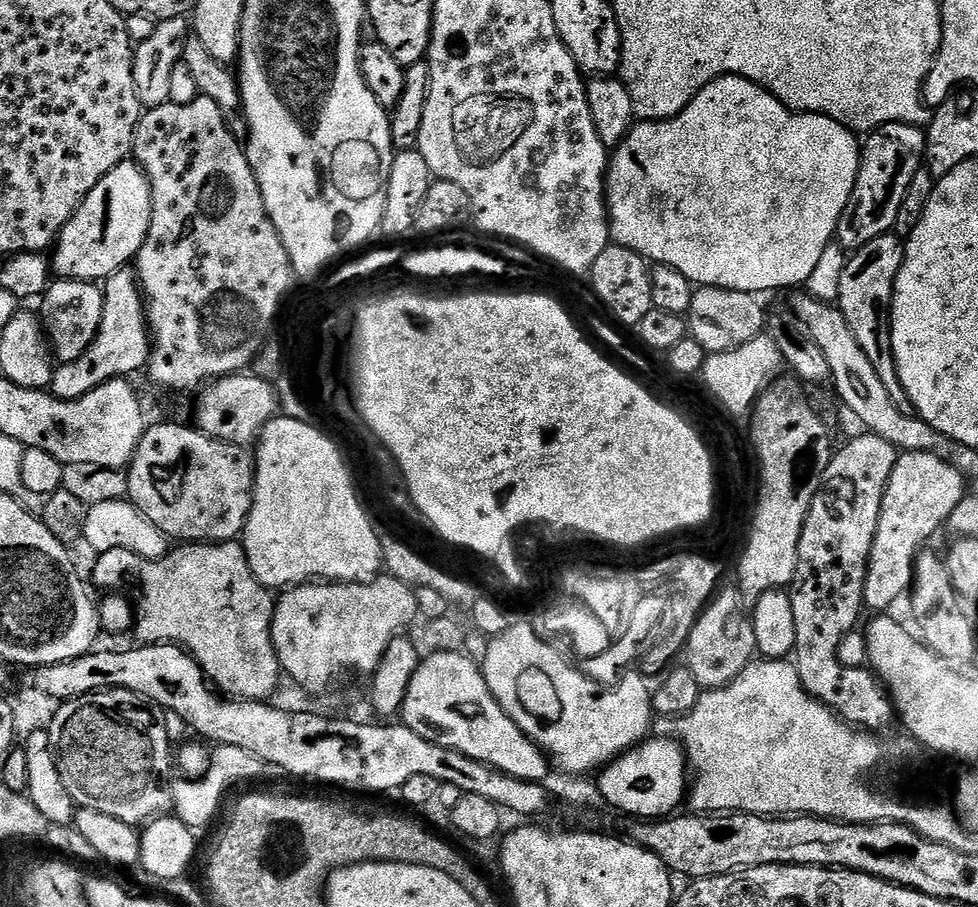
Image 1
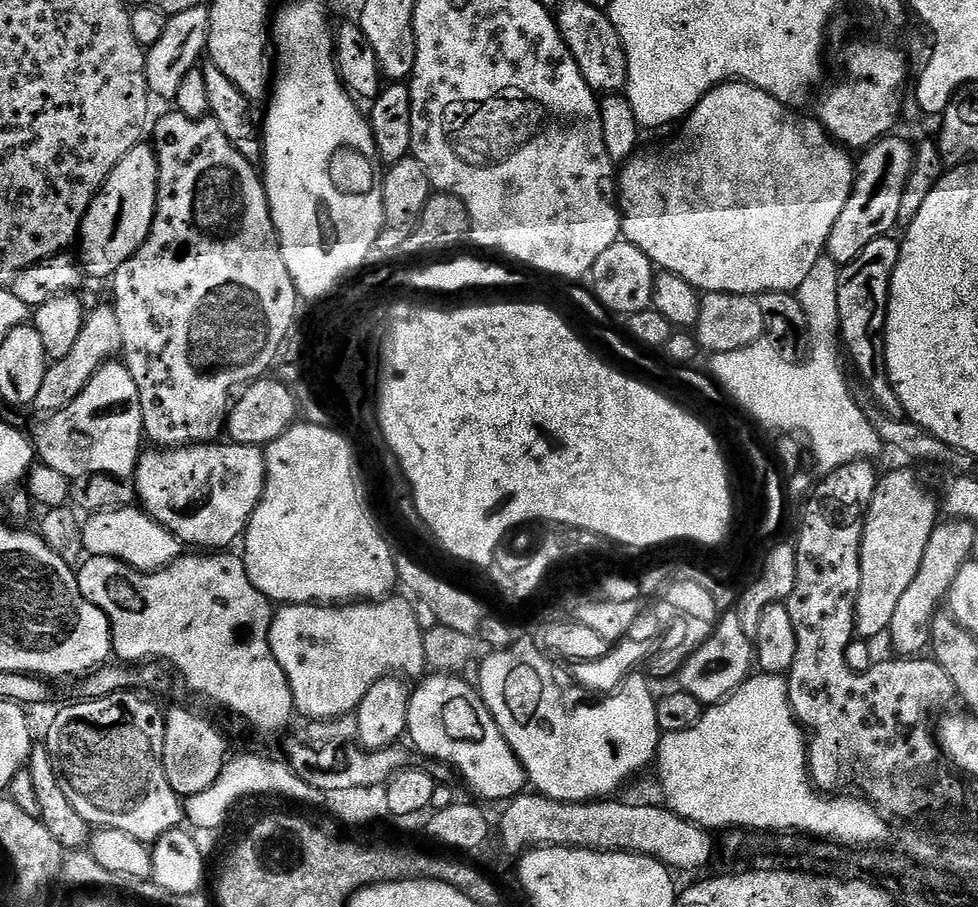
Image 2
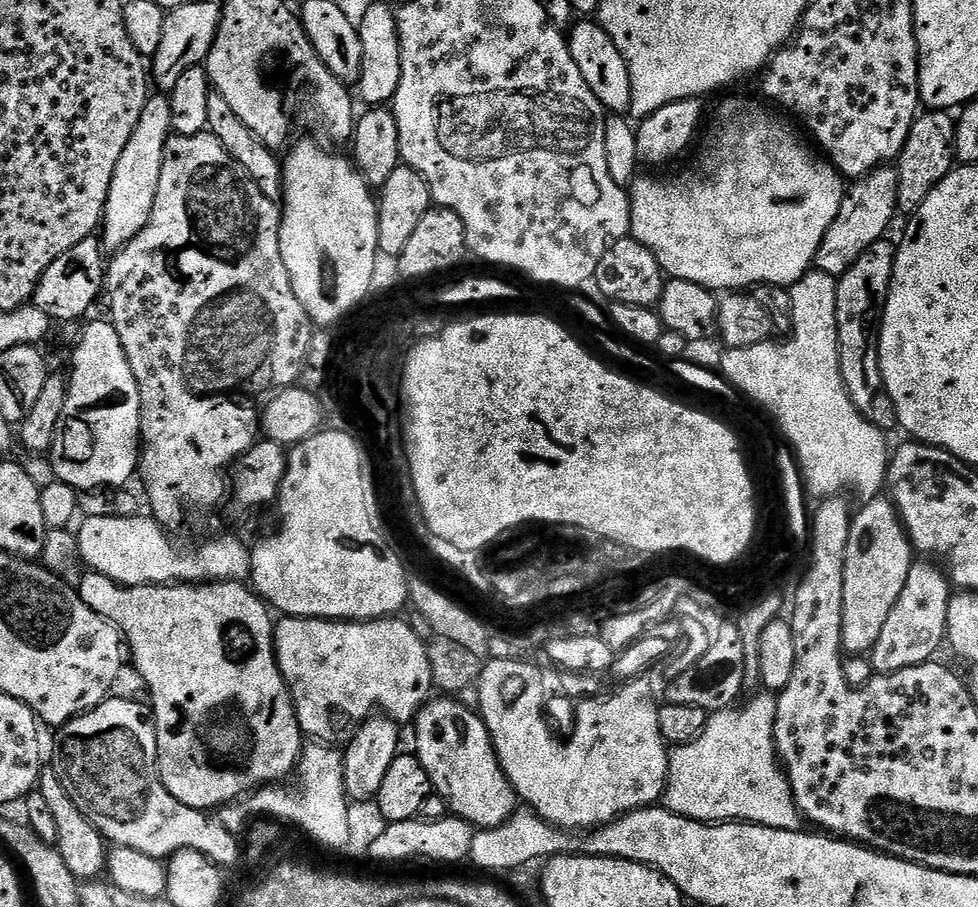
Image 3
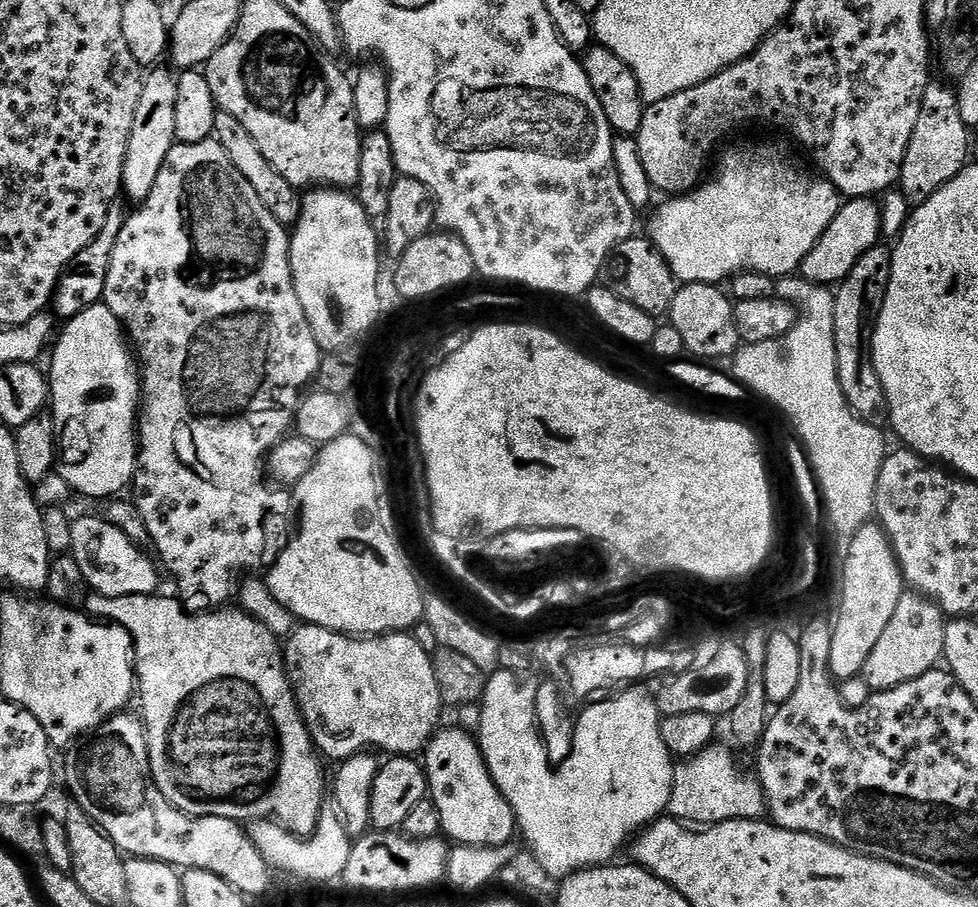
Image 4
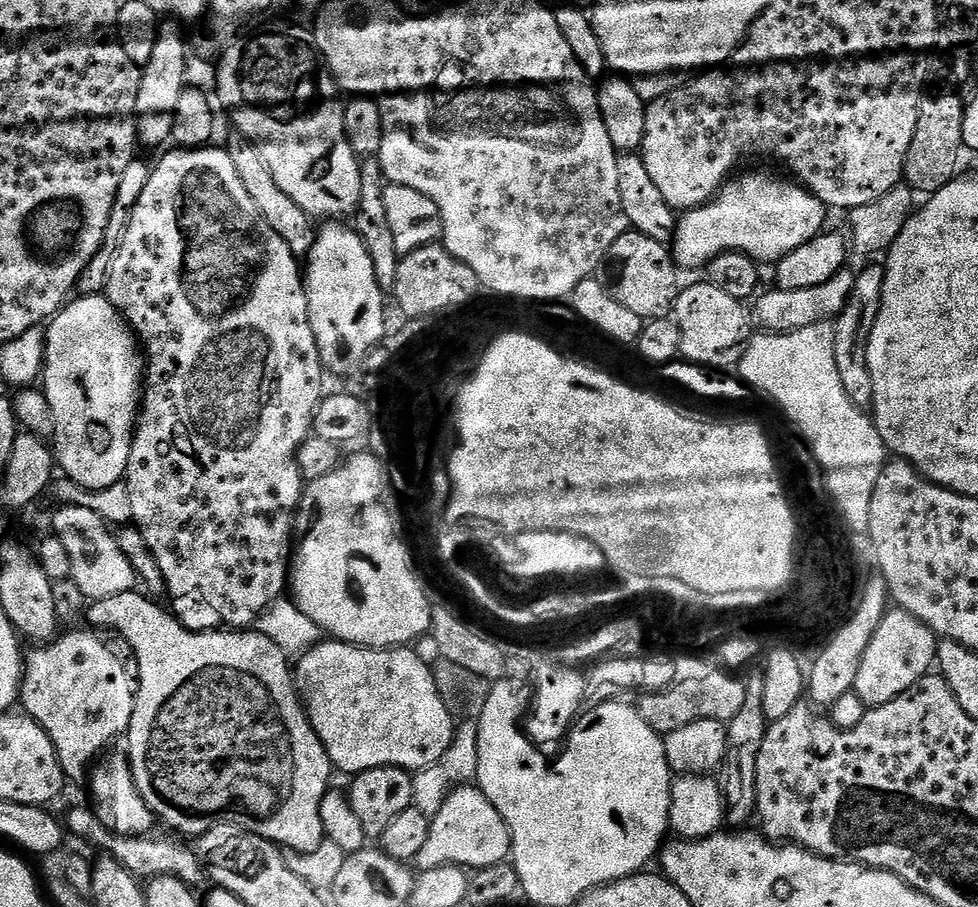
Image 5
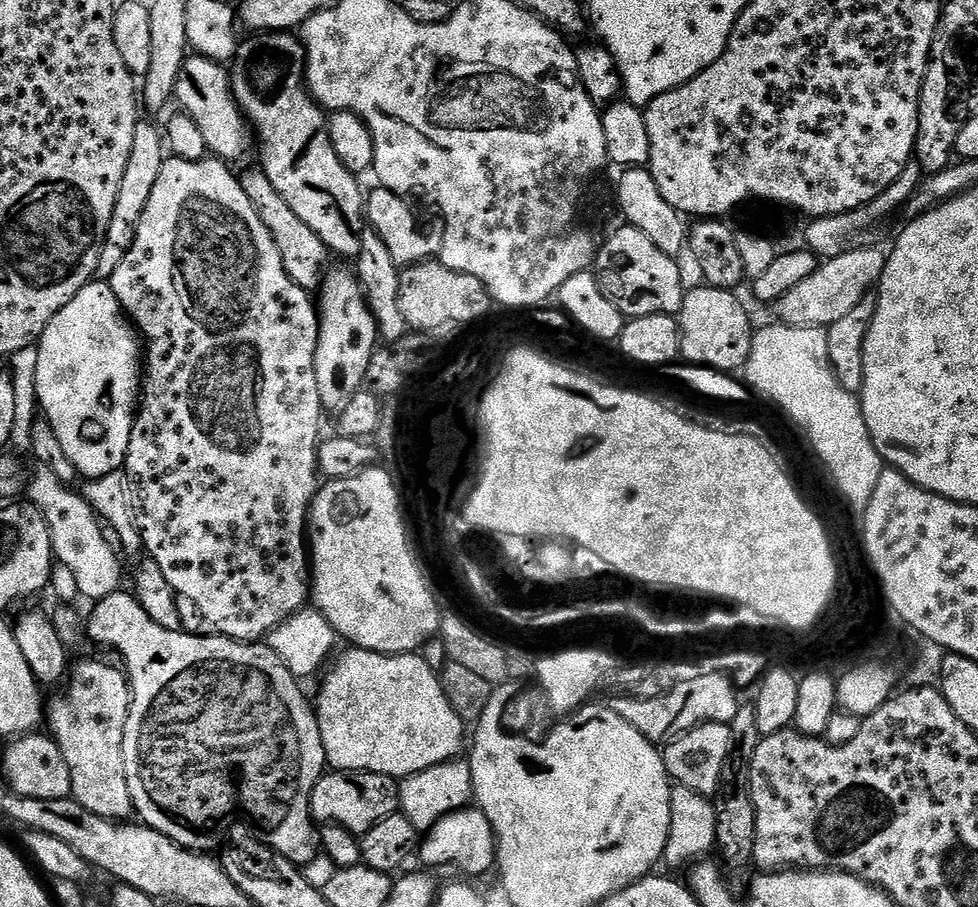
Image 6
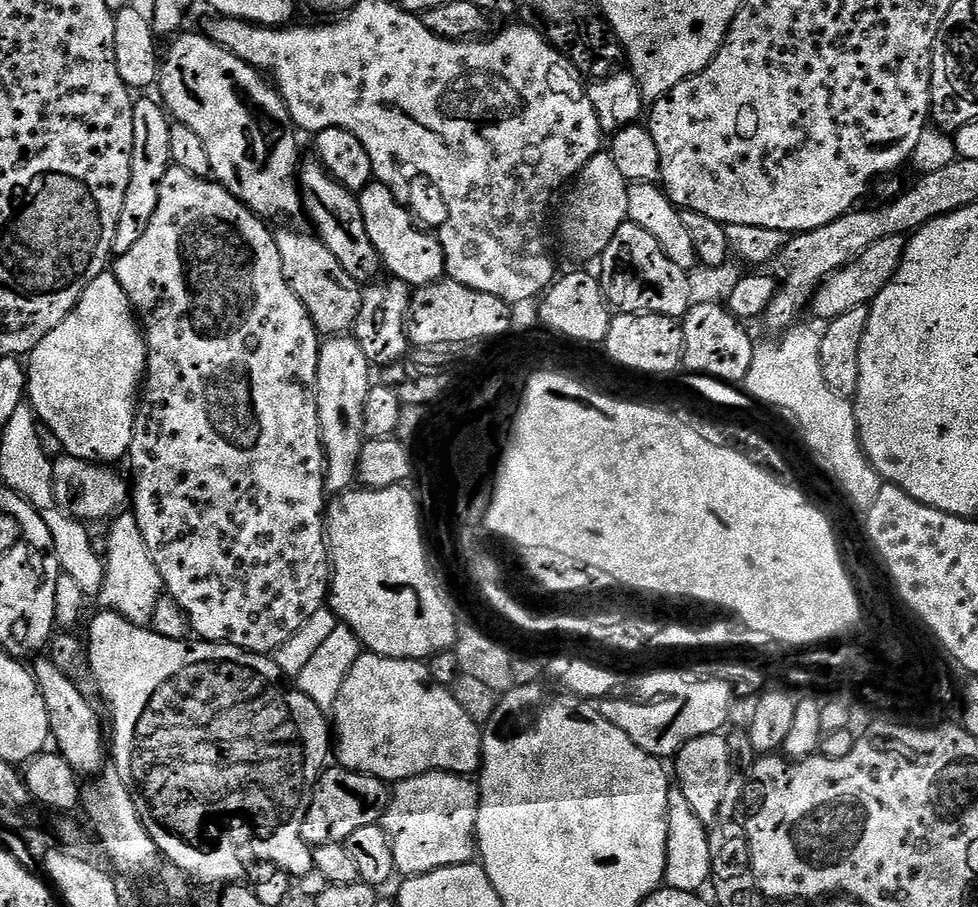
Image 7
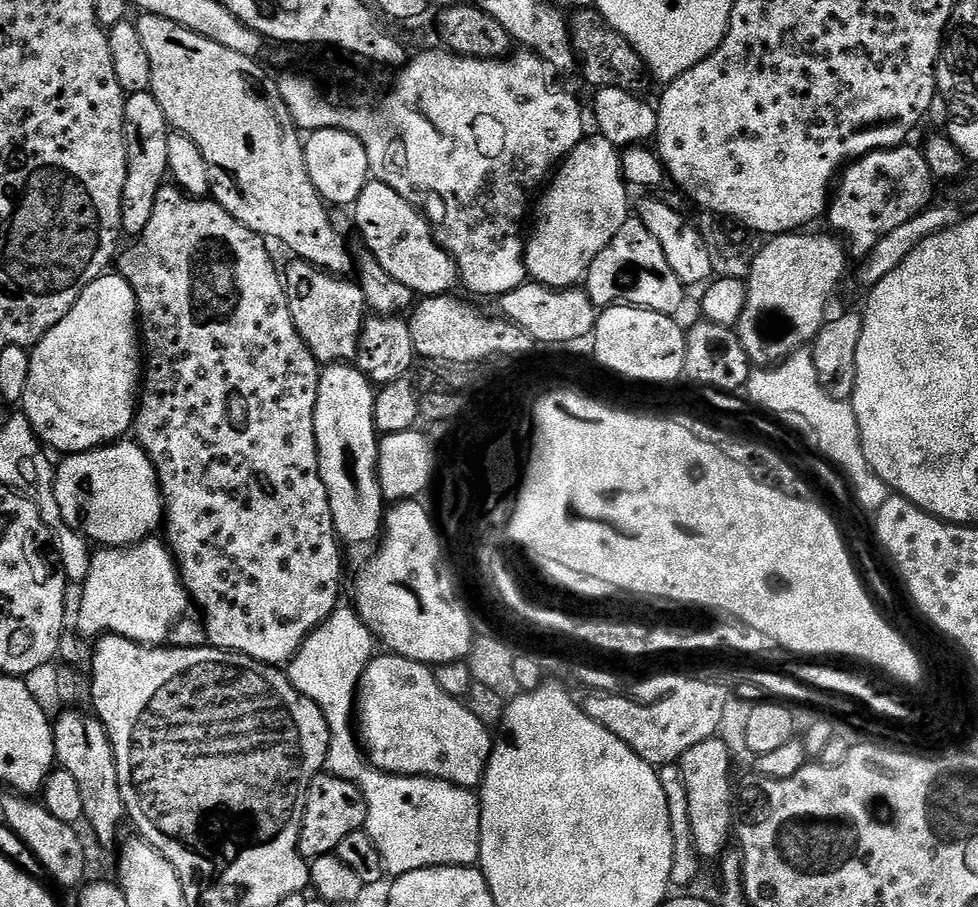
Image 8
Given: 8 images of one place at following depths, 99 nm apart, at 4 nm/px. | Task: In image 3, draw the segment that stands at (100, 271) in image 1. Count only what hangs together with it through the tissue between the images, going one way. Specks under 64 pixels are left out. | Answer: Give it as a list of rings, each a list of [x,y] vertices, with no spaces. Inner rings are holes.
[[[149,95],[142,110],[142,118],[138,118],[138,126],[134,126],[134,134],[130,134],[130,142],[126,142],[126,150],[122,150],[122,158],[118,158],[114,178],[110,182],[110,194],[102,221],[102,243],[105,249],[125,248],[146,226],[150,210],[154,210],[154,194],[158,194],[158,178],[162,174],[166,142],[171,135],[172,119],[167,95]]]

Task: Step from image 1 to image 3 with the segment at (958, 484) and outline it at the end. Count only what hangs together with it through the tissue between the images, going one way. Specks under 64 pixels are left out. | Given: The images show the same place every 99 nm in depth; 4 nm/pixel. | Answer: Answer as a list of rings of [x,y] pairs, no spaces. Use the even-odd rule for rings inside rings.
[[[873,498],[863,505],[864,509],[857,511],[852,517],[852,525],[850,526],[850,538],[846,542],[846,562],[844,563],[844,573],[846,574],[846,582],[842,584],[842,638],[846,642],[852,644],[856,650],[870,650],[874,646],[874,642],[878,638],[878,634],[882,634],[882,626],[889,616],[890,610],[894,610],[894,602],[898,602],[898,594],[902,594],[902,586],[906,586],[906,574],[910,574],[914,563],[914,549],[910,541],[908,541],[908,532],[904,528],[904,524],[900,520],[900,516],[896,513],[896,507],[888,498]]]

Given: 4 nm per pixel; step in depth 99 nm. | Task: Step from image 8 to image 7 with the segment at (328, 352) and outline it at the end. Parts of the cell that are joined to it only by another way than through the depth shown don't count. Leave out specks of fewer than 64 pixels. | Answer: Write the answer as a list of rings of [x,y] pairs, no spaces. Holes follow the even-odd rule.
[[[296,228],[275,229],[278,255],[282,258],[282,274],[290,290],[298,294],[298,302],[306,306],[321,337],[331,338],[351,333],[356,327],[356,319],[360,313],[362,285],[350,278],[346,270],[342,270],[342,262],[338,262],[334,254],[330,254],[319,236],[308,232],[299,232]]]

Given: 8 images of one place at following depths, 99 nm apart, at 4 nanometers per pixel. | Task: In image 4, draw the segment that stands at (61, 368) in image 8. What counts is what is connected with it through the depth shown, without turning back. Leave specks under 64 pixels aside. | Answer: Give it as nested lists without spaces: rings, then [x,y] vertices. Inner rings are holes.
[[[103,302],[90,306],[86,310],[82,310],[82,314],[78,314],[72,320],[67,321],[63,325],[64,329],[59,329],[58,336],[64,340],[76,340],[76,376],[72,376],[72,372],[68,368],[64,368],[55,377],[50,380],[50,415],[56,421],[58,428],[58,475],[66,478],[66,482],[72,487],[73,493],[81,492],[84,496],[104,496],[103,498],[116,498],[121,495],[120,492],[129,487],[132,482],[132,476],[136,472],[136,454],[138,451],[138,405],[142,400],[142,381],[138,375],[137,365],[134,363],[133,353],[130,351],[129,345],[126,343],[126,333],[120,327],[118,318],[114,318],[112,313]]]

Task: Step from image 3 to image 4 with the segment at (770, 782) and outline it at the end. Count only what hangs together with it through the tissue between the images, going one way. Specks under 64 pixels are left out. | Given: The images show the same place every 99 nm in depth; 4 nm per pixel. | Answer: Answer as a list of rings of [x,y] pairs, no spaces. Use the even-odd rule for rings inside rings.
[[[705,750],[699,756],[693,756],[687,762],[675,769],[672,778],[672,796],[668,800],[671,815],[681,822],[691,822],[696,826],[711,826],[721,824],[723,820],[755,820],[762,808],[762,796],[755,787],[748,788],[746,781],[740,777],[736,764],[732,761],[733,753],[728,750],[712,752]]]

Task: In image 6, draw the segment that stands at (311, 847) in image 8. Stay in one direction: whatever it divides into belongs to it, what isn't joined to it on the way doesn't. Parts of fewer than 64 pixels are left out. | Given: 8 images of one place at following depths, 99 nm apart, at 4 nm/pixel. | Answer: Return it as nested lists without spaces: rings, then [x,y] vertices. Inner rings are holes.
[[[332,770],[321,776],[314,786],[310,806],[317,825],[335,826],[353,834],[363,834],[400,808],[400,784],[395,776]]]

